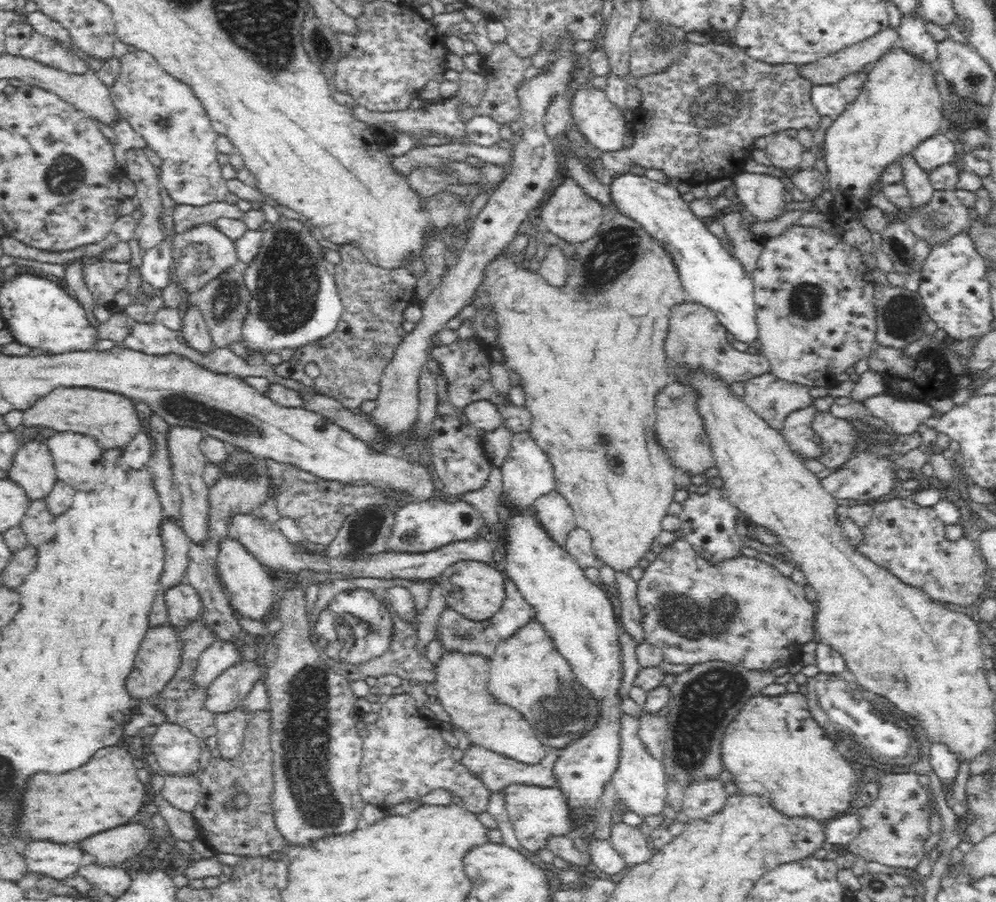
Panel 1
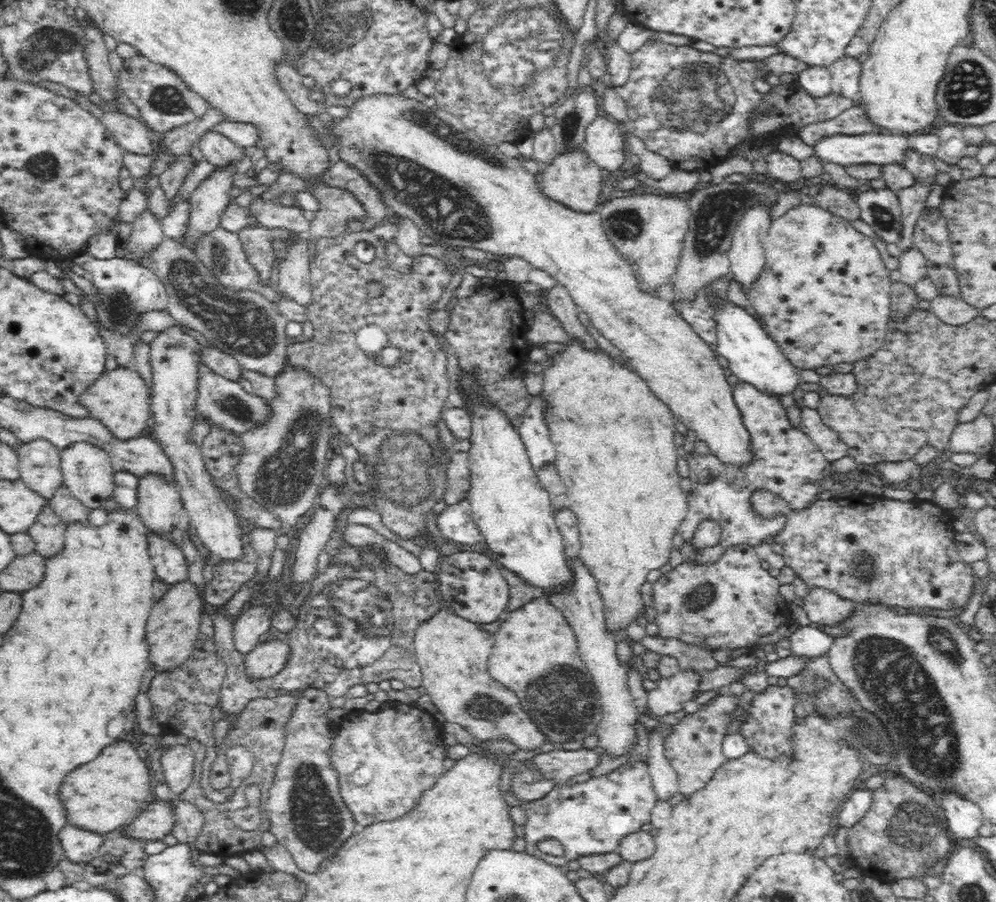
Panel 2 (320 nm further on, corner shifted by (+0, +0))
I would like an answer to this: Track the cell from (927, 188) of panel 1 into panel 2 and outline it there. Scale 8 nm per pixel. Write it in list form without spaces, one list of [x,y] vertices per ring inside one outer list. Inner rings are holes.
[[[870,132],[856,136],[836,135],[833,138],[822,138],[814,146],[816,156],[826,162],[838,164],[838,166],[848,167],[860,164],[874,164],[886,167],[887,165],[898,165],[905,167],[908,154],[913,150],[910,140],[905,136],[893,136],[889,133],[880,134]]]

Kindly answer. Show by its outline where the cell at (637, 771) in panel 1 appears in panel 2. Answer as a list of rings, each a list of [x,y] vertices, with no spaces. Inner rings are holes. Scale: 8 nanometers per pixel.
[[[572,559],[571,568],[575,573],[574,588],[570,592],[562,592],[559,596],[547,598],[558,610],[574,631],[577,648],[581,659],[590,671],[597,693],[599,694],[599,708],[602,709],[601,720],[594,729],[594,736],[598,738],[598,748],[602,754],[620,760],[636,750],[638,746],[638,711],[634,705],[634,698],[628,689],[628,663],[618,659],[619,644],[616,634],[606,625],[606,613],[595,578],[584,567],[580,559]]]

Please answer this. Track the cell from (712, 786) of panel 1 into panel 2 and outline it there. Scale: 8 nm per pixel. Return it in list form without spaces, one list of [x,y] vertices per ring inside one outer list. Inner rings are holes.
[[[718,695],[692,714],[685,715],[673,732],[663,740],[664,754],[676,770],[679,779],[679,792],[688,797],[702,791],[714,774],[729,760],[722,753],[722,741],[729,723],[734,719],[732,712],[738,707],[736,695]]]

